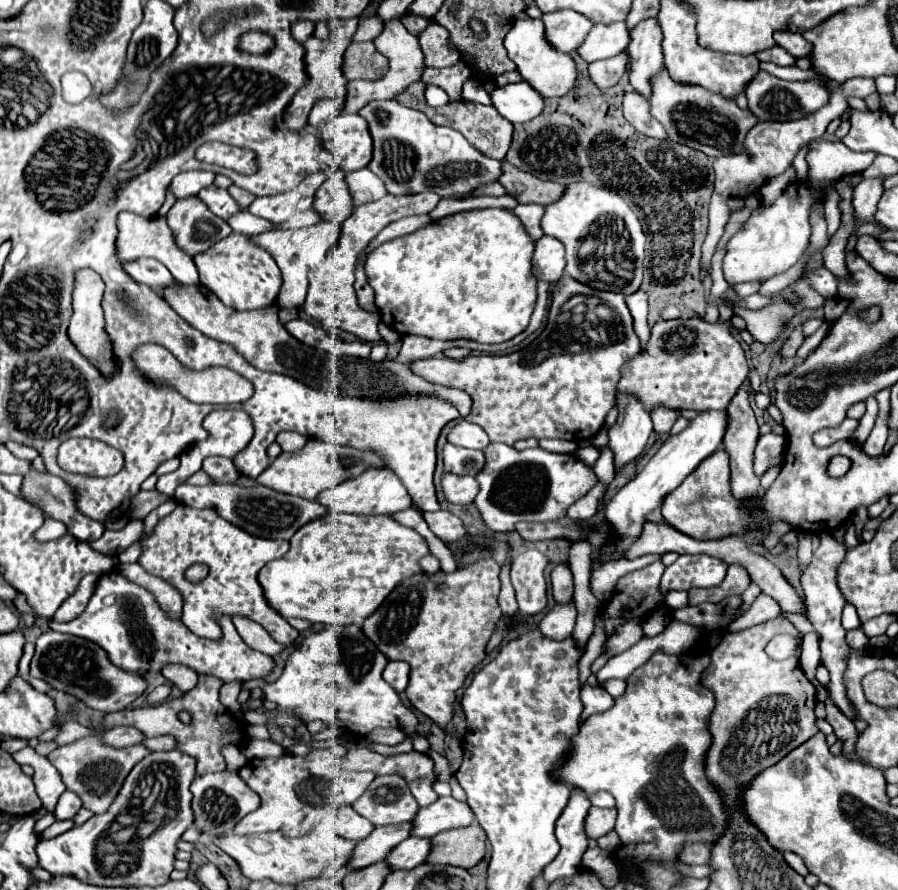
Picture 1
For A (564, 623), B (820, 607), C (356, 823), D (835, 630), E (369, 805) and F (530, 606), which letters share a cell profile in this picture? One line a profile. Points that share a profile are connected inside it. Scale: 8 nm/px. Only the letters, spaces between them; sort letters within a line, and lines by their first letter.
A
B D
C
E
F

